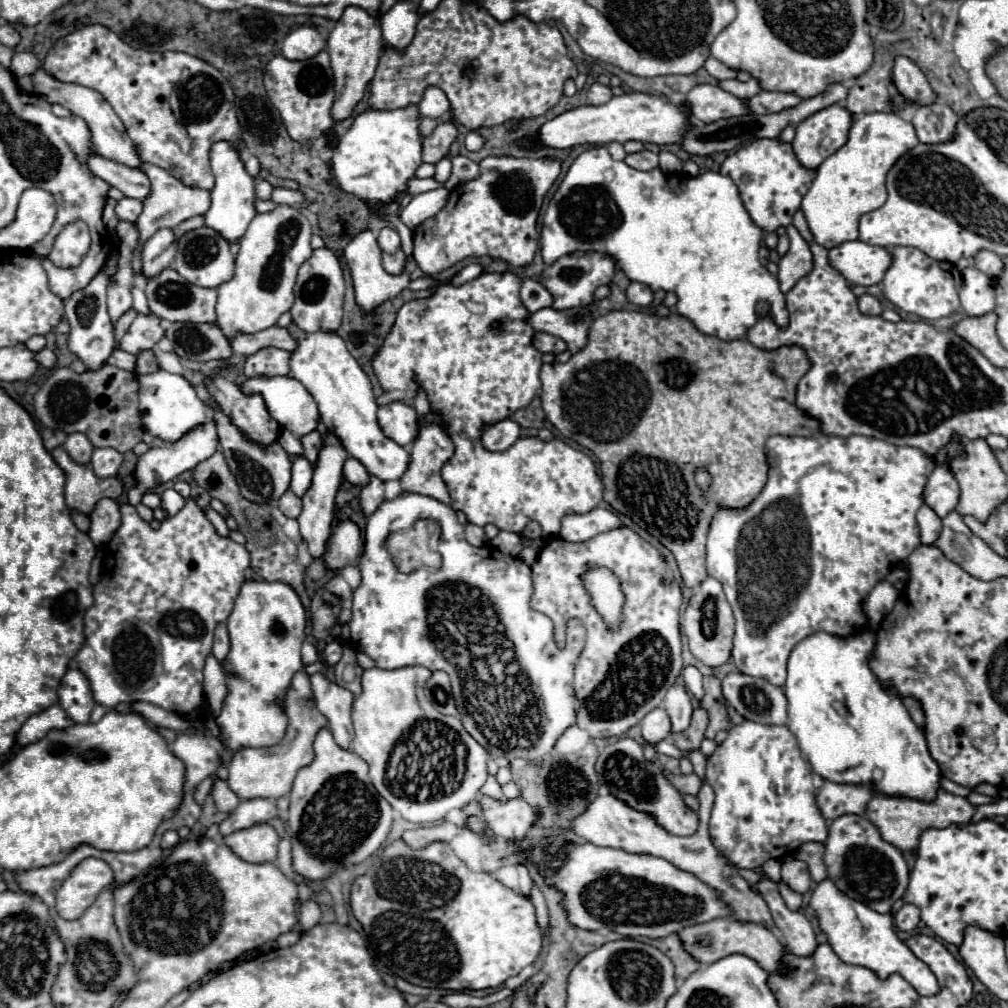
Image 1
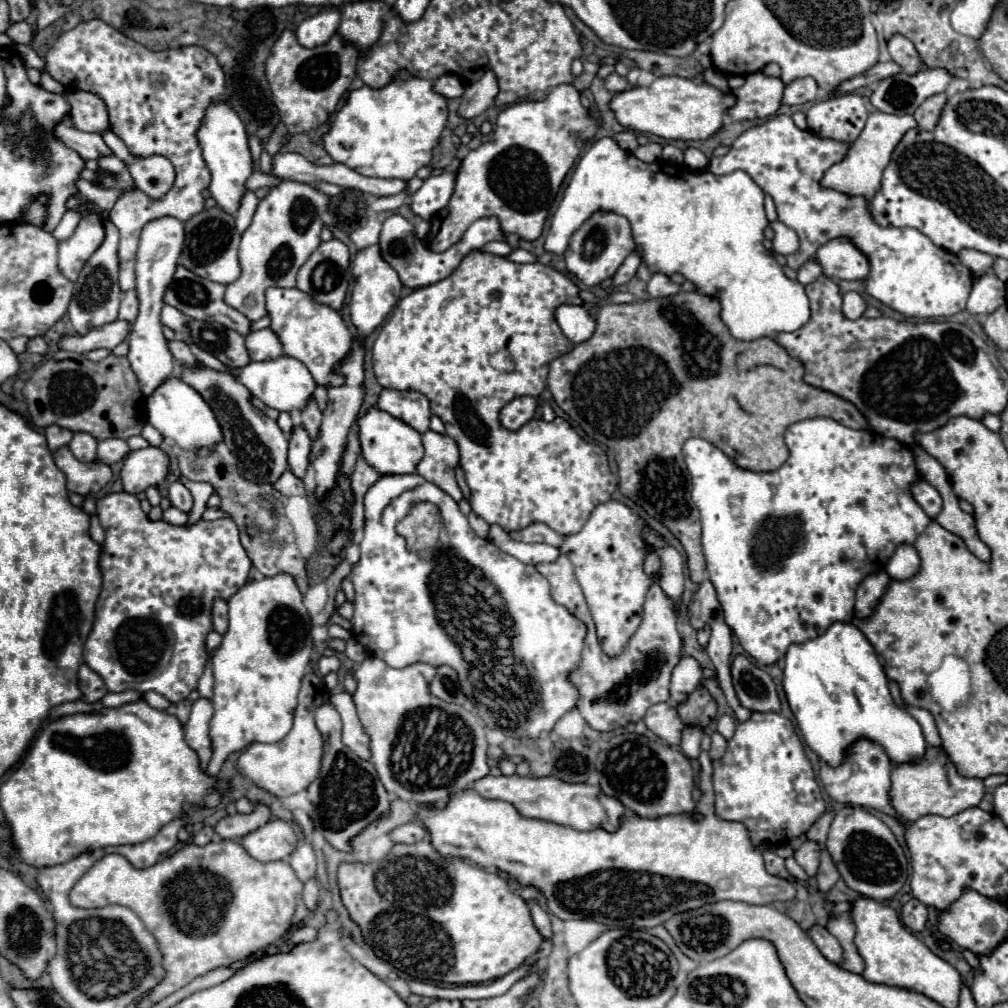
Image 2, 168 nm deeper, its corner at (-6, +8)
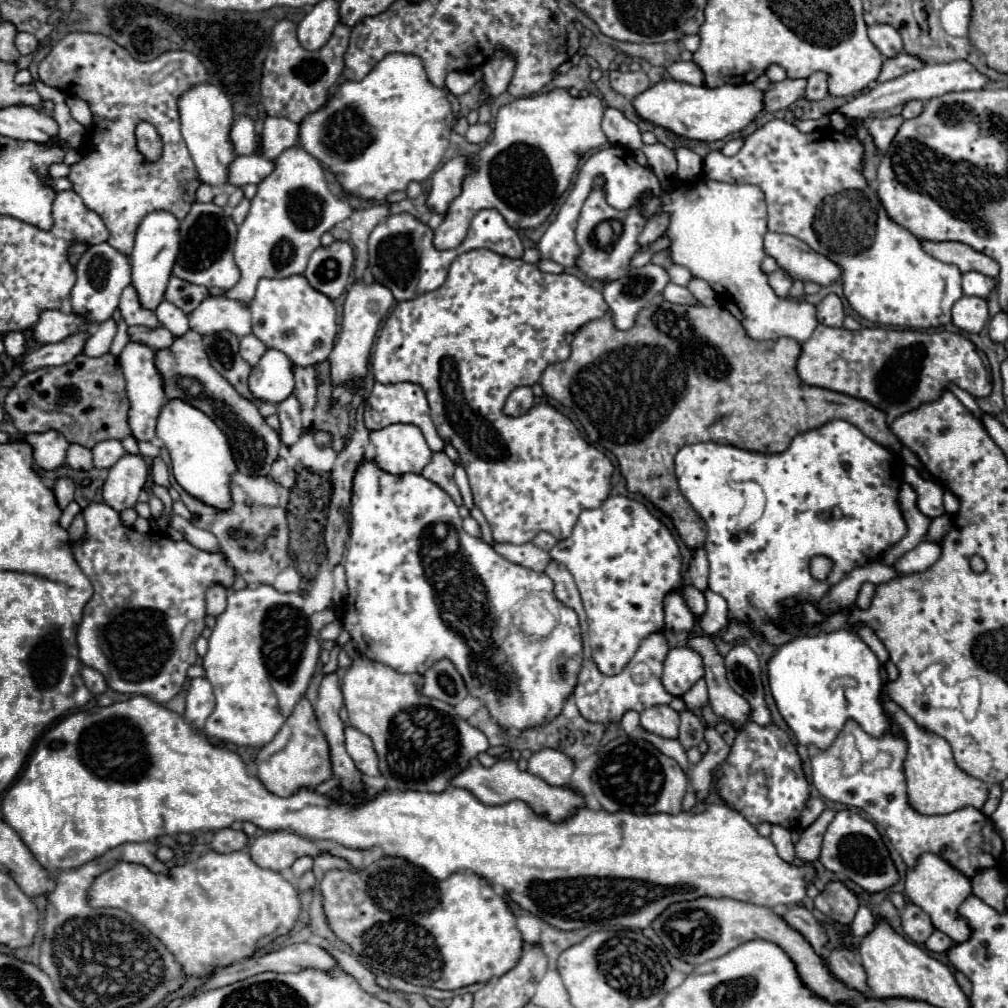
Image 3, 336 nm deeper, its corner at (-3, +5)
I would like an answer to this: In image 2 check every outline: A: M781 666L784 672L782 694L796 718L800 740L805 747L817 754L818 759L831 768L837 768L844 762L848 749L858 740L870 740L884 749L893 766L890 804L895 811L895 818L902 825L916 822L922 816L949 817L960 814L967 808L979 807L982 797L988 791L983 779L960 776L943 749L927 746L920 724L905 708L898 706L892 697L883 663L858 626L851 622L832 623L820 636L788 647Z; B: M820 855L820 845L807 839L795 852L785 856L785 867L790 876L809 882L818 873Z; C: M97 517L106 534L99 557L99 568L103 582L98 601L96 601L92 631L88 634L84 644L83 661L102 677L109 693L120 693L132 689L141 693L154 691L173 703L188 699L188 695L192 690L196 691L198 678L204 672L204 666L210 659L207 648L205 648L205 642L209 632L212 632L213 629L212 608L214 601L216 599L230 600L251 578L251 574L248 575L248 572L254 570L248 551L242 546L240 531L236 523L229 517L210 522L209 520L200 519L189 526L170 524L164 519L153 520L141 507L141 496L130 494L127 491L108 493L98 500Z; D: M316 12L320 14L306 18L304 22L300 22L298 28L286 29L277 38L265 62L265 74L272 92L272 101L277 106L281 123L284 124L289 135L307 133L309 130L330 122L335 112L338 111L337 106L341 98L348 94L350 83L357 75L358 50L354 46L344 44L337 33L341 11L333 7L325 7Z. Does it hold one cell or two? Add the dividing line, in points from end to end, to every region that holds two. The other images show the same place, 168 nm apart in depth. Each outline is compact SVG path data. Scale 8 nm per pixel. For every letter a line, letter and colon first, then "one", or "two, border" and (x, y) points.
A: two, border (929, 747), (921, 761), (917, 763), (901, 763), (893, 767)
B: two, border (791, 854), (800, 866), (809, 877)
C: one
D: two, border (293, 29), (295, 39), (300, 44), (309, 48), (322, 45), (336, 33)

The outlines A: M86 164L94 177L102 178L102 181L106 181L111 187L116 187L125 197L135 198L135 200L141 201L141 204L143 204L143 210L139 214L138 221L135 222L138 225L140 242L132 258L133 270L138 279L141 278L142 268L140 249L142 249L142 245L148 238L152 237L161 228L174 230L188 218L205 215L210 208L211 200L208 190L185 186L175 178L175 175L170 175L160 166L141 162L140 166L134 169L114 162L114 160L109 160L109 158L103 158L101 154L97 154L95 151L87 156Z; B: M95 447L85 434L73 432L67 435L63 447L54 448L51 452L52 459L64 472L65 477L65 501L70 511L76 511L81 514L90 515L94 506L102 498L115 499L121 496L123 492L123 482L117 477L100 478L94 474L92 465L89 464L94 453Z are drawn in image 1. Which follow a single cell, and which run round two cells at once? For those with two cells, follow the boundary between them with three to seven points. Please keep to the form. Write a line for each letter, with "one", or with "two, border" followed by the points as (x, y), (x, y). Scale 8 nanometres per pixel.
A: two, border (136, 169), (141, 171), (149, 181), (149, 192), (142, 201)
B: two, border (63, 446), (63, 449), (77, 463), (88, 464)

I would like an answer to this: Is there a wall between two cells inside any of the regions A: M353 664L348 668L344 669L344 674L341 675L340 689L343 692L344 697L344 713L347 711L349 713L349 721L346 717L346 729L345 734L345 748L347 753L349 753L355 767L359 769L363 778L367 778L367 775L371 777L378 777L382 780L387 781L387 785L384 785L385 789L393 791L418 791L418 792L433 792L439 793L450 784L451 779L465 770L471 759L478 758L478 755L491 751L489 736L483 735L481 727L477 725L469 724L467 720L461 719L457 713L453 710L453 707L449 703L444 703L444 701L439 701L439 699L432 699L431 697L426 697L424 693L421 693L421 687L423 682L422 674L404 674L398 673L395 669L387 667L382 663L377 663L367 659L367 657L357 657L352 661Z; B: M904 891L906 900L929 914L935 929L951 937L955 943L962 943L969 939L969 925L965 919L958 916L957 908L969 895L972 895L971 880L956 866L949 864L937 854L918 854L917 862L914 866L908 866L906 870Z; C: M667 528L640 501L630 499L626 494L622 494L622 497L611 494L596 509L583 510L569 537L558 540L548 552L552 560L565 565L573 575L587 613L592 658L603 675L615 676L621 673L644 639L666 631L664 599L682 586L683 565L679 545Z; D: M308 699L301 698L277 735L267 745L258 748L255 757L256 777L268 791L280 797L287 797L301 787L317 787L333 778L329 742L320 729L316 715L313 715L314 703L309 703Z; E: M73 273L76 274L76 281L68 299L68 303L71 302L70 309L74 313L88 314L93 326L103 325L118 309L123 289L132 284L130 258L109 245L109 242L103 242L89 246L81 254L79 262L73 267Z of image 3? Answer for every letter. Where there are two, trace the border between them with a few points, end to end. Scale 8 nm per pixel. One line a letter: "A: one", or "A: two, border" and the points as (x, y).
A: two, border (347, 725), (349, 724), (357, 728), (370, 739), (377, 756), (381, 777)
B: one
C: one
D: one
E: one

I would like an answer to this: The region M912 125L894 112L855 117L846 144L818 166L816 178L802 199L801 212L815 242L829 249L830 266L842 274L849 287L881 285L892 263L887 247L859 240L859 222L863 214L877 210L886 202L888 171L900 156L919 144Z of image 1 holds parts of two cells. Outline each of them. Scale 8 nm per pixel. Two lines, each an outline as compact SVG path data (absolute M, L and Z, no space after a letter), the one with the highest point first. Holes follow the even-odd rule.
M894 112L855 117L847 142L818 166L816 178L802 199L801 212L816 243L830 249L859 239L861 216L887 200L886 177L898 158L919 144L914 126Z
M862 240L842 242L828 251L830 266L842 274L849 287L881 285L892 263L887 247L867 244Z

